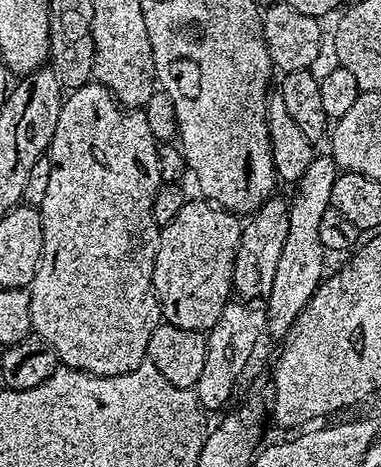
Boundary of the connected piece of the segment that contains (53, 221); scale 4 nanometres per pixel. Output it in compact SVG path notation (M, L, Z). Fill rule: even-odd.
M89 83L71 90L60 102L58 127L54 127L52 144L50 146L52 170L50 171L50 184L46 187L46 199L38 206L40 222L42 223L42 255L36 268L36 274L30 286L32 298L30 311L32 312L32 327L35 336L41 337L56 352L61 366L77 369L90 375L99 377L113 377L126 375L126 371L134 371L148 356L150 335L162 323L160 302L156 299L156 291L152 287L154 275L154 259L160 242L161 226L157 225L152 208L154 195L161 187L160 172L158 171L158 140L152 134L152 125L144 111L133 111L116 100L105 85Z

